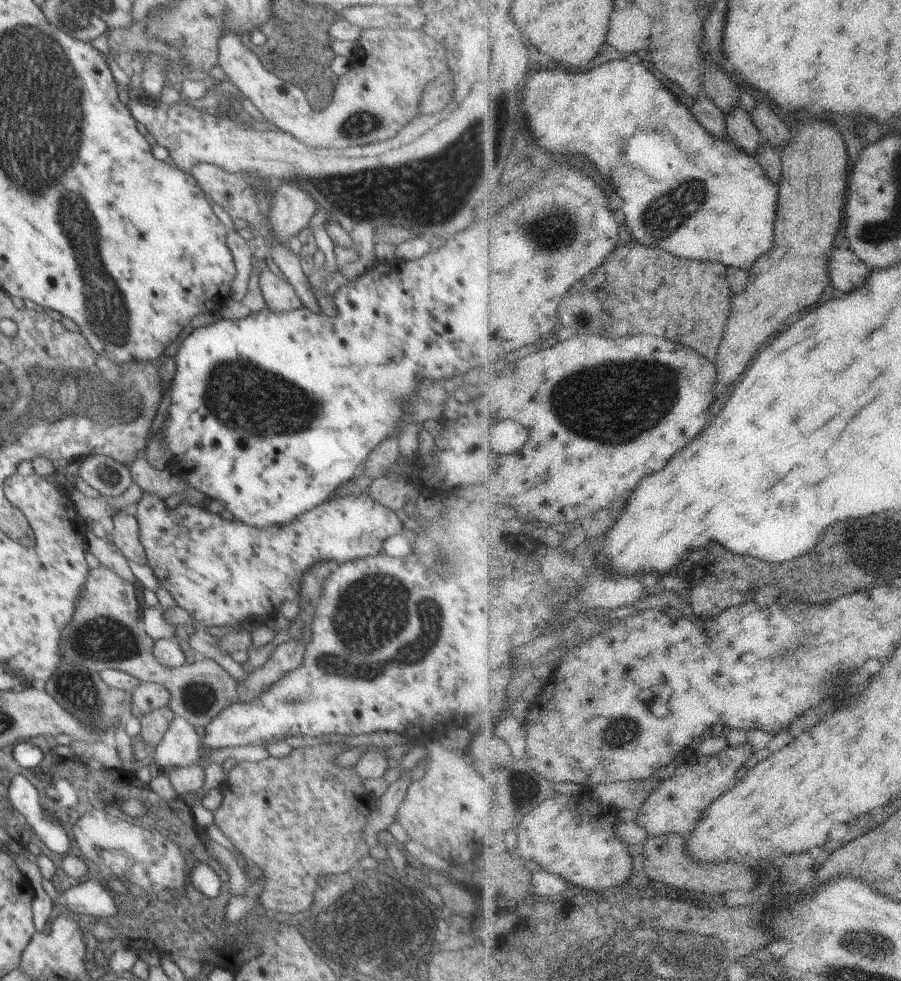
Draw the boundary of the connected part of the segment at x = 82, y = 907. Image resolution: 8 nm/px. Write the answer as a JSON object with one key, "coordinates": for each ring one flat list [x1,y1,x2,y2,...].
{"coordinates":[[99,879,72,883,70,890,66,890,64,903,74,914,90,914,97,919,119,915,114,896]]}

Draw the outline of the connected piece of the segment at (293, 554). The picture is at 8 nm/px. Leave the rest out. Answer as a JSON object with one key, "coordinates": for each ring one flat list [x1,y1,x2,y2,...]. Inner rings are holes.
{"coordinates":[[145,492,143,493,140,501,137,503,136,507,133,508,133,513,137,518,139,524,139,539,141,545,144,547,145,553,147,554,147,559,149,560,149,566,154,571,154,574,160,583,160,586,174,598,177,605,183,608,185,612,188,612,197,626,202,626,204,628,210,628,210,626,227,626,228,628,239,627,242,622,249,621,251,624,260,624,268,622,269,619,273,618,280,611,280,606,282,602,287,600,299,601,299,592,301,588,301,582,307,571,314,567,317,563,334,563,342,564,350,561,355,561,359,558,366,558,369,556,376,556,384,552,382,548,382,543,386,538,390,536,396,536,396,534,406,534,405,525,398,519,396,513,392,512,389,508,378,504,375,500,372,500,367,492,362,492,354,495,348,495,343,497,334,496,324,501,322,504,316,506,316,508,311,508,309,511,303,512,302,515,297,516,293,522,290,521,284,526,278,525,271,527,253,527,245,522,238,519,227,520,222,518,220,513,212,513,208,509,202,508,200,506,193,506,187,501,183,501,176,508,167,508,164,503,164,499,160,496]]}

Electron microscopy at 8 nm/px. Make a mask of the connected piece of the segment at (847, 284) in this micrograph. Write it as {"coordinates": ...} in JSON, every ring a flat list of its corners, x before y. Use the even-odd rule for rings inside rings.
{"coordinates":[[851,248,844,250,836,250,834,252,834,284,844,290,844,292,854,292,858,288,862,288,864,284,868,284,870,276,874,274,874,270,864,270,864,262,857,252],[862,262,862,266,860,266]]}

